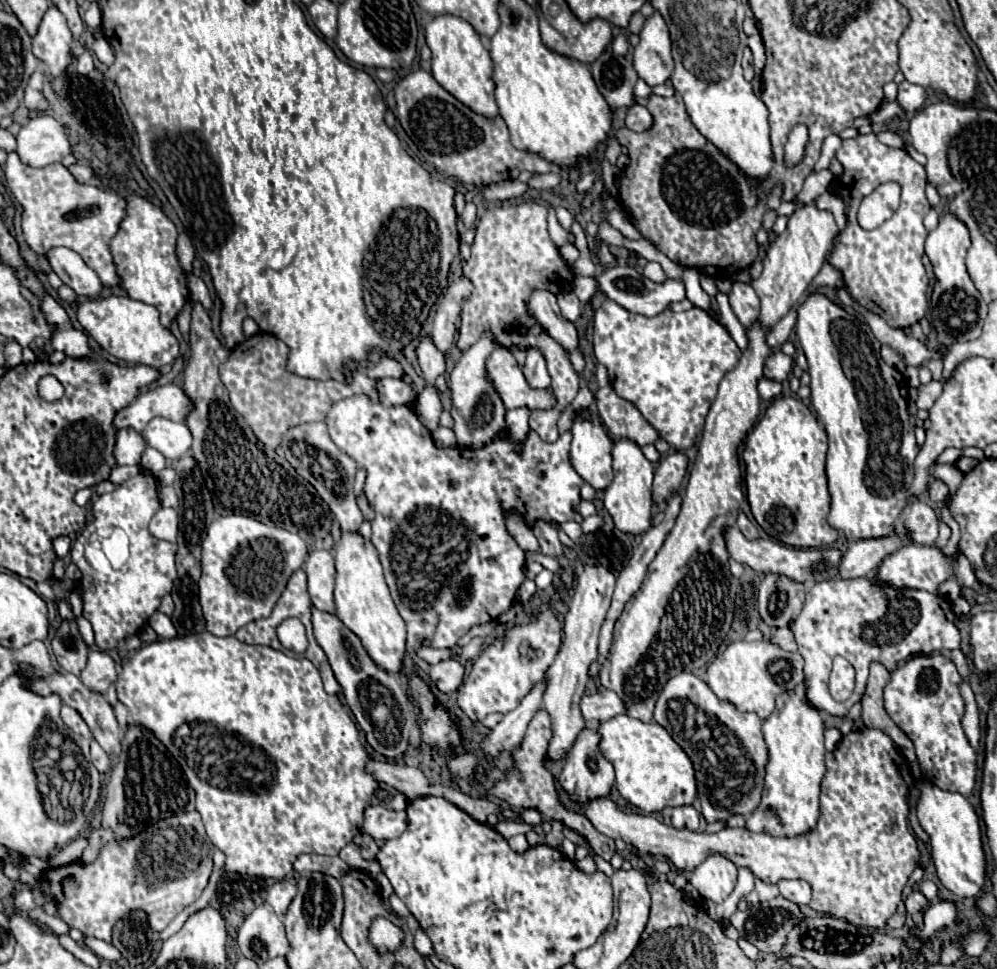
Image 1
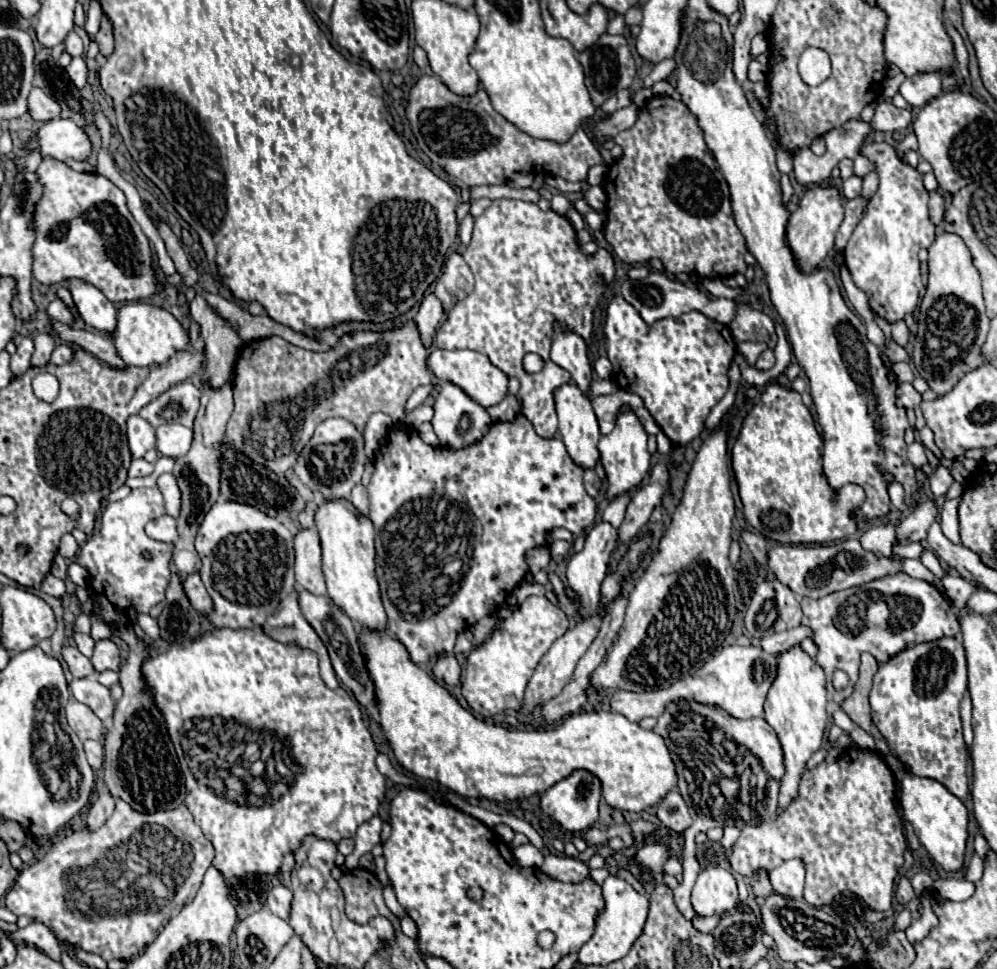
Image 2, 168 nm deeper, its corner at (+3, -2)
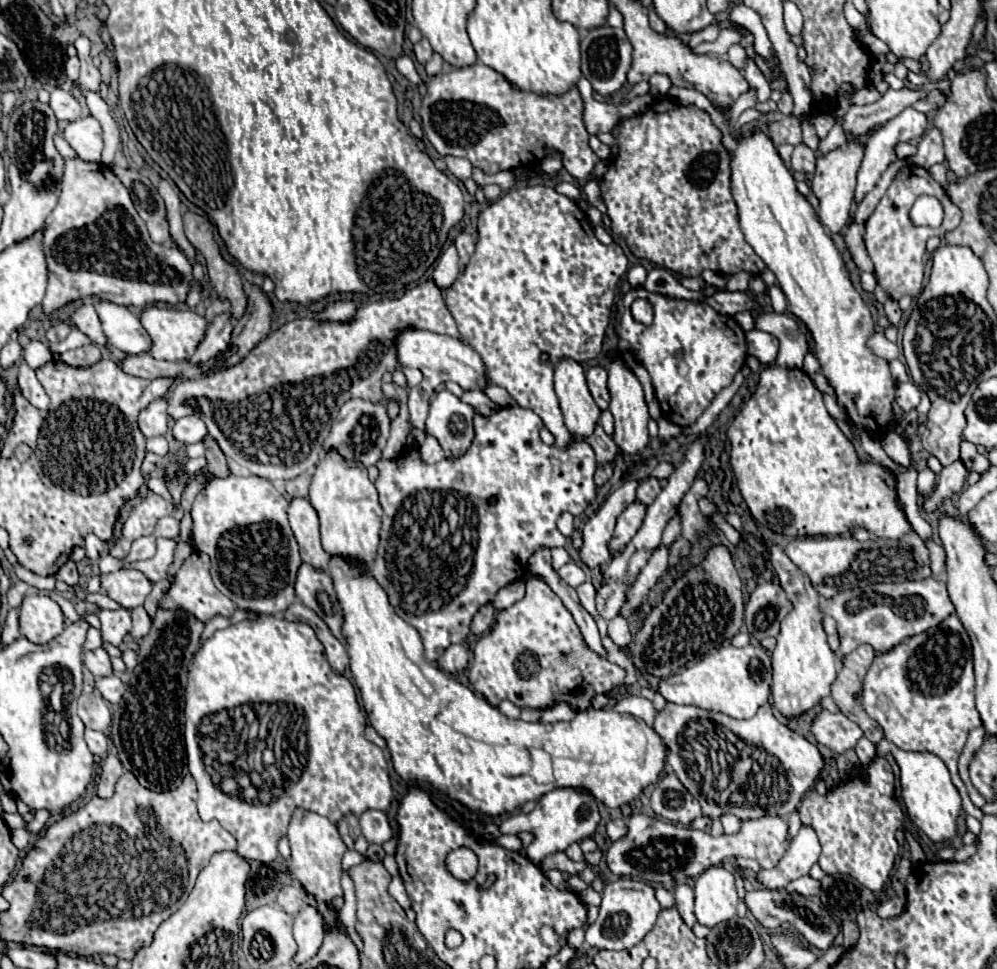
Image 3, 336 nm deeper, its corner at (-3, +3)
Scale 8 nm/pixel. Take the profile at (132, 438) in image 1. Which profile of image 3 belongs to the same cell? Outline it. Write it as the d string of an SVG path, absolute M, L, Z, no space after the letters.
M154 400L150 406L146 406L138 416L138 426L146 438L154 436L166 436L168 434L168 412L166 412L166 400Z

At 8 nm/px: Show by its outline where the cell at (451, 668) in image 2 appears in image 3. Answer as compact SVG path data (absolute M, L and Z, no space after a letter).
M462 644L448 646L446 652L438 658L438 666L450 674L464 672L468 666L468 650Z

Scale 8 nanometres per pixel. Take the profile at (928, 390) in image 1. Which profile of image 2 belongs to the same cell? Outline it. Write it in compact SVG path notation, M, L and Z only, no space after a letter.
M898 383L896 389L896 405L904 409L916 409L920 405L922 397L910 383Z

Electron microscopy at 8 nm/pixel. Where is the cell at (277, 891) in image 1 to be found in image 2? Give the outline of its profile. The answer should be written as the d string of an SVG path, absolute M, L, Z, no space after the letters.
M278 885L268 895L268 909L282 919L290 917L290 903L292 903L292 891L288 887Z

